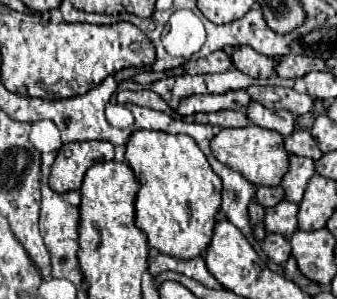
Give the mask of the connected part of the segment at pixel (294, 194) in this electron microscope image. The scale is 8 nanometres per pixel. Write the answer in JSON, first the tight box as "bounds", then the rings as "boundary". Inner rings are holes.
{"bounds":[281,154,315,204],"boundary":[[[289,154],[289,170],[281,180],[281,188],[285,190],[285,198],[297,204],[303,198],[305,186],[313,174],[315,174],[315,166],[313,166],[311,158]]]}

